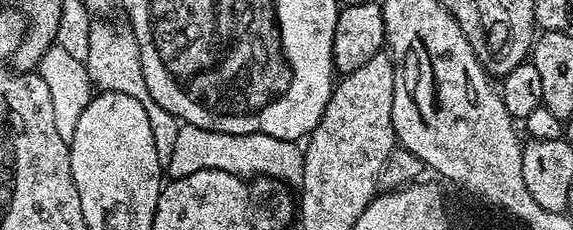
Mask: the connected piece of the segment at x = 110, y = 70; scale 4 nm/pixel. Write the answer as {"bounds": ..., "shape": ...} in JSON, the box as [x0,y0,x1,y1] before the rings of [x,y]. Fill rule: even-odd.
{"bounds":[85,27,180,166],"shape":[[[93,27],[90,31],[90,47],[88,59],[85,62],[87,74],[100,90],[109,93],[129,95],[129,99],[137,99],[149,117],[149,127],[153,127],[153,143],[157,147],[160,166],[167,166],[169,159],[173,159],[173,147],[177,144],[177,131],[180,120],[153,99],[149,93],[149,83],[145,81],[145,71],[141,67],[140,49],[132,38],[121,37],[118,33],[107,27]]]}

